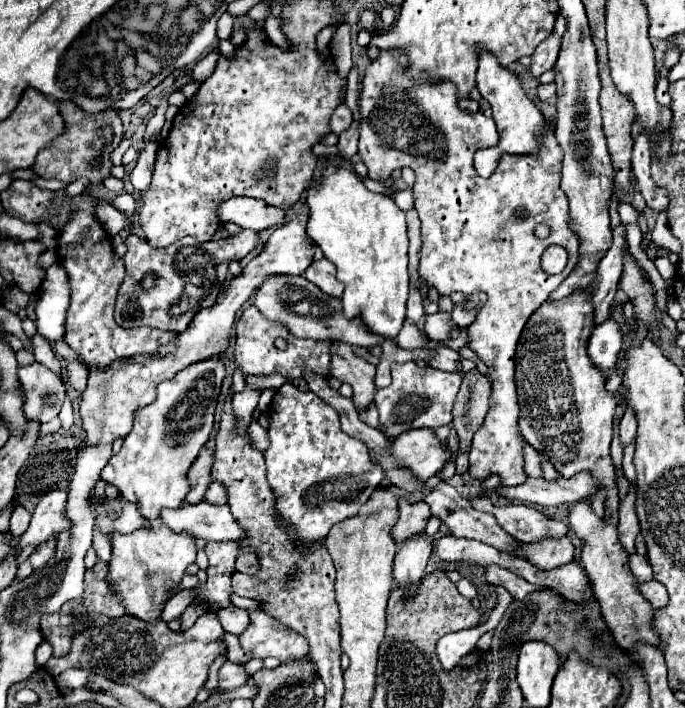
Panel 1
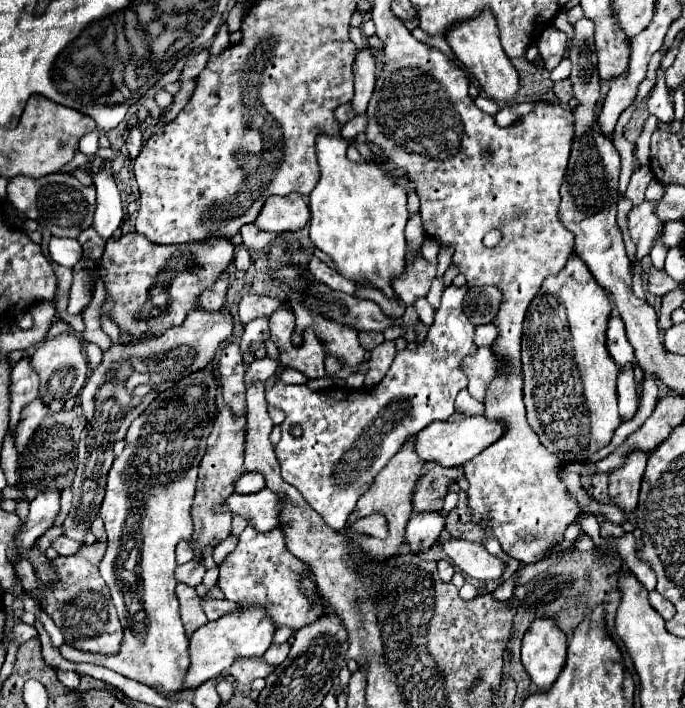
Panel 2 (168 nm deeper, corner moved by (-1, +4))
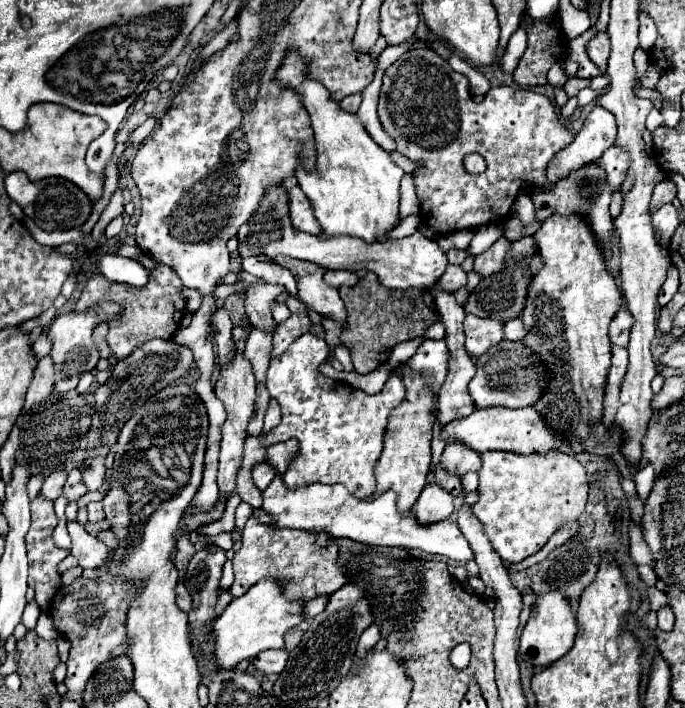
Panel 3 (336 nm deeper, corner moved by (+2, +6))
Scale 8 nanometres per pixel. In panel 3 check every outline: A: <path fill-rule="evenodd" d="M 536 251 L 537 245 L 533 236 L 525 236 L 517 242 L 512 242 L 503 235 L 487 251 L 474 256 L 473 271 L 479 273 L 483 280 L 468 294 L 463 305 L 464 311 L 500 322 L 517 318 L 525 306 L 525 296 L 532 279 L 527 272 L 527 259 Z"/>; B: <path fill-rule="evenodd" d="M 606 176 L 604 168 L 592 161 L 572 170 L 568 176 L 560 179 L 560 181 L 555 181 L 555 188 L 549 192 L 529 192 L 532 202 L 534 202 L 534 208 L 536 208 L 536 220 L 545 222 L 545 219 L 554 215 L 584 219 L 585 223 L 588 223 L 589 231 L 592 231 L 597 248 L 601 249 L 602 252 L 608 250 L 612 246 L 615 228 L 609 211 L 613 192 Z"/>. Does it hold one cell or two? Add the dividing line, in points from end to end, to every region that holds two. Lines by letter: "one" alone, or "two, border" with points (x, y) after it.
A: two, border (513, 242), (507, 253), (505, 266), (498, 272), (492, 273), (483, 279)
B: one

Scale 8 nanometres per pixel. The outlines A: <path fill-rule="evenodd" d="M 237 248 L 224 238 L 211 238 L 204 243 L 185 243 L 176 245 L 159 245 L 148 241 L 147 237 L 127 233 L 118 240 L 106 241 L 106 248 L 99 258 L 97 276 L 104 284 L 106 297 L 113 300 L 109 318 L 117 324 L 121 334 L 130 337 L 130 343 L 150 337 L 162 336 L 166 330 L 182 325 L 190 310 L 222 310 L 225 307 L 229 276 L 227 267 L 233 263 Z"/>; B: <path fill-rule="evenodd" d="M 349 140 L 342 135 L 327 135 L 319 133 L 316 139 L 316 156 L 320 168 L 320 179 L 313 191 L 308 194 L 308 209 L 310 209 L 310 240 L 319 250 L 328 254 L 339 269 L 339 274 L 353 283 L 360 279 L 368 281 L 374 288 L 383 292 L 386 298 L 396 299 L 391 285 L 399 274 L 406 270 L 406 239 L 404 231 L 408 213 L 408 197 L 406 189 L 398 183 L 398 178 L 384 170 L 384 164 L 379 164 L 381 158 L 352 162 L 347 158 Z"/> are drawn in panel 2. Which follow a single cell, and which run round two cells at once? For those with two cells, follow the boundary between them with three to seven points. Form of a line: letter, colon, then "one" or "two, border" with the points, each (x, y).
A: two, border (224, 272), (196, 297), (195, 308)
B: one

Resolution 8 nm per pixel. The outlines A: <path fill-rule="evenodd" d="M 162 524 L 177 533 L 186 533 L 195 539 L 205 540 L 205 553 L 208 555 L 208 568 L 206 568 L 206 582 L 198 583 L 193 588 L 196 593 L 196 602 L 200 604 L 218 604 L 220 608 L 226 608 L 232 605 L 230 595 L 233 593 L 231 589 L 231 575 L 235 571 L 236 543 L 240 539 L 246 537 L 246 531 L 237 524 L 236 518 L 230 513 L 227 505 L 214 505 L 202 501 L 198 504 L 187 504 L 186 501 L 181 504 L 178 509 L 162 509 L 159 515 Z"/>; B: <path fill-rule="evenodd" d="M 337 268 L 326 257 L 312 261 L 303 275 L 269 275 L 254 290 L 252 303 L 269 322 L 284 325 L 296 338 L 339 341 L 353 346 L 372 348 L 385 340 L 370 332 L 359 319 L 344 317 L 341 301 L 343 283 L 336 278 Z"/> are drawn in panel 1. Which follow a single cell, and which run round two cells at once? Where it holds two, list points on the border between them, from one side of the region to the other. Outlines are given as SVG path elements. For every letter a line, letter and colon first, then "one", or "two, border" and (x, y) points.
A: two, border (207, 542), (209, 540), (218, 542), (231, 540), (235, 544)
B: two, border (303, 274), (327, 295), (340, 298)

